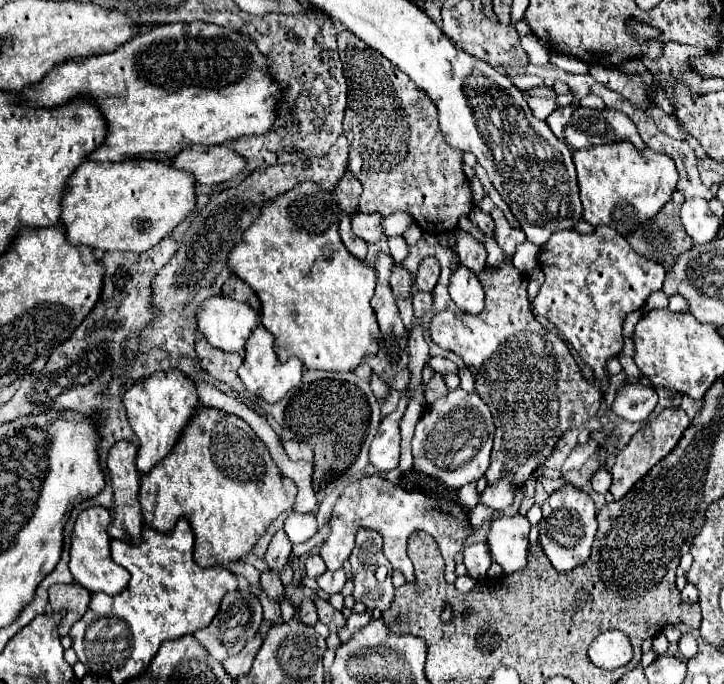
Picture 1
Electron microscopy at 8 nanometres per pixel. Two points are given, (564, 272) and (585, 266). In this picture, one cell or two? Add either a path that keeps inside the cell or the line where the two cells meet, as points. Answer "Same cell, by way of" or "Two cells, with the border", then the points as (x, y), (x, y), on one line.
Same cell, by way of (583, 267)

